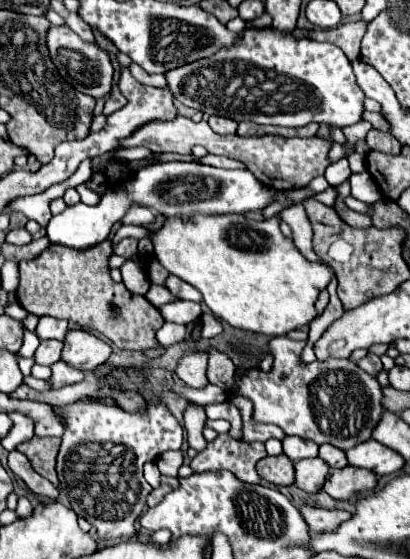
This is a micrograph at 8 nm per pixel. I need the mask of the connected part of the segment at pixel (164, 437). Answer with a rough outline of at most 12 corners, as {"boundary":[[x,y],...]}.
{"boundary":[[162,404],[58,412],[56,472],[104,540],[136,538],[142,466],[182,446]]}

